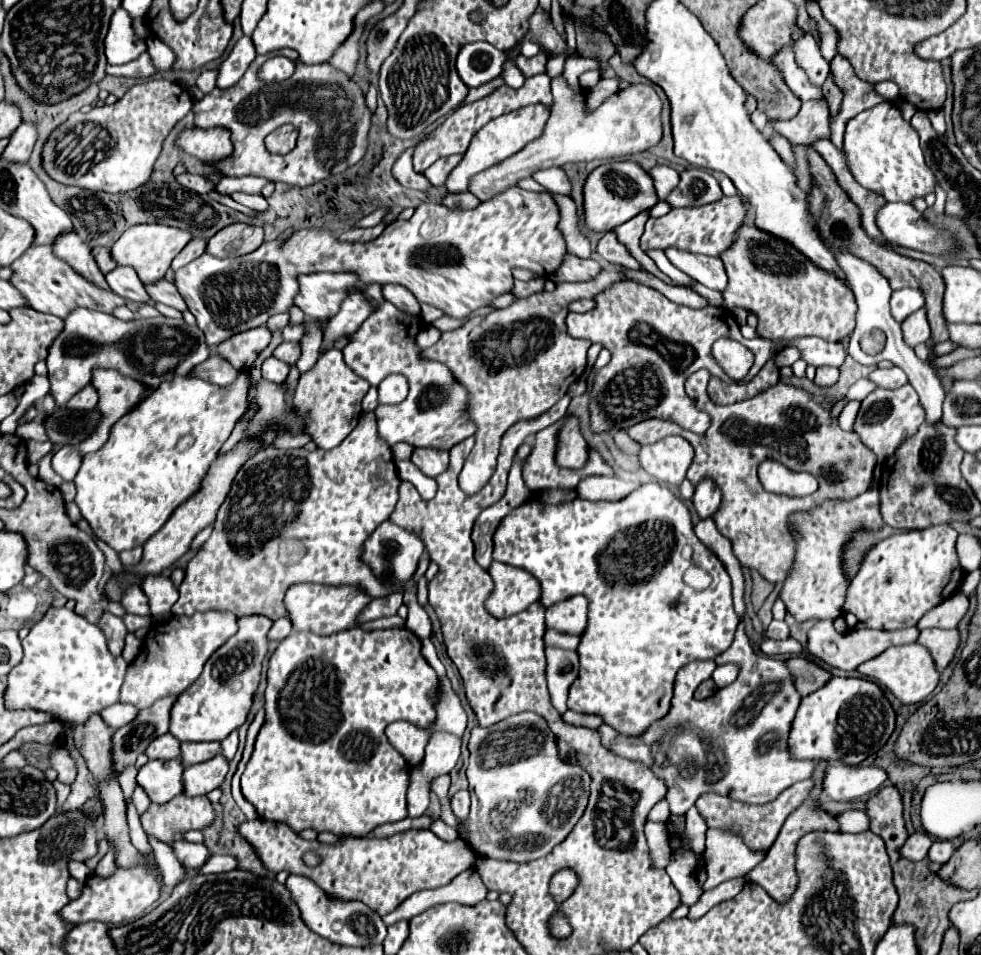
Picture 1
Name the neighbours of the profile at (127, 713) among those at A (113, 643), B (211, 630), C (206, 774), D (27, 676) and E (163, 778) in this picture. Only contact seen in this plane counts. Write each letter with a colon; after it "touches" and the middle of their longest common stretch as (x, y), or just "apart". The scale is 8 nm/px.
A: apart
B: touches (131, 705)
C: apart
D: touches (107, 706)
E: apart

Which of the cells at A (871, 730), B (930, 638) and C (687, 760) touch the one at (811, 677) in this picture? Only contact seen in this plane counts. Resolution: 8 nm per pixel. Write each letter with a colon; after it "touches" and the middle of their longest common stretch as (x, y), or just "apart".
A: touches (817, 688)
B: apart
C: touches (792, 679)

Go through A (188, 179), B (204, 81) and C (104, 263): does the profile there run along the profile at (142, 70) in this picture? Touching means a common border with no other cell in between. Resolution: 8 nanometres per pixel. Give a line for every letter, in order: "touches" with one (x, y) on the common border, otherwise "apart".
A: apart
B: apart
C: apart

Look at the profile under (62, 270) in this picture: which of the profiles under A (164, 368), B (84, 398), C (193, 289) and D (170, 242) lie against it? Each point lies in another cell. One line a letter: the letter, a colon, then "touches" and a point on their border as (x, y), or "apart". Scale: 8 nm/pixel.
A: touches (89, 309)
B: apart
C: apart
D: apart

